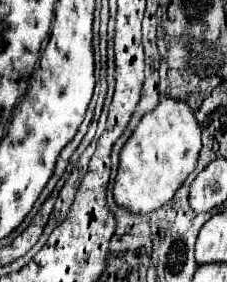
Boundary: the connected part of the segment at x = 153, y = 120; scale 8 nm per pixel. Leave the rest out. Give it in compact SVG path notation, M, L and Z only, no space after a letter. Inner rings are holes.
M163 98L153 112L141 118L121 150L119 172L113 190L117 206L133 216L149 216L151 212L163 208L195 170L199 150L201 126L197 124L191 108L185 102Z

